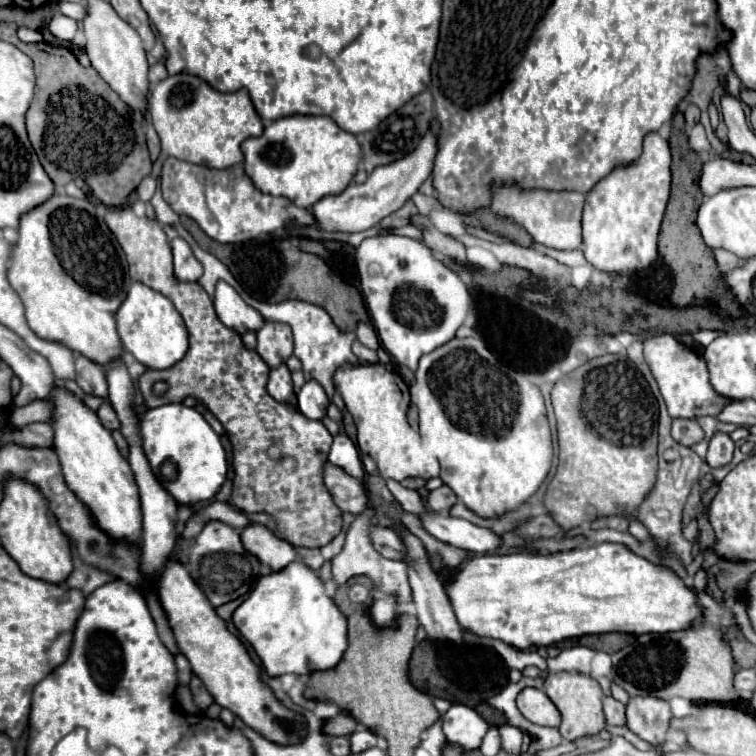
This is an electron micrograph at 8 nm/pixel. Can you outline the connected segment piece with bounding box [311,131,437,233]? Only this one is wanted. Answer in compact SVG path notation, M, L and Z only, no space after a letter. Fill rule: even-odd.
M429 131L411 155L407 155L391 165L377 167L367 177L367 181L361 185L349 185L339 195L327 195L327 197L319 199L311 207L311 213L315 217L315 227L321 231L331 231L331 233L335 233L335 231L357 233L357 231L375 227L383 217L397 211L421 187L421 183L431 175L435 153L437 153L437 135L435 135L435 131Z

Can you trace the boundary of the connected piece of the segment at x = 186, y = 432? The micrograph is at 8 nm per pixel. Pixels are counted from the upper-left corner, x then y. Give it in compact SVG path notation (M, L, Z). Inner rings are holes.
M183 403L149 409L141 419L141 439L153 473L165 483L177 503L193 505L215 497L227 477L225 449L219 435L197 409Z

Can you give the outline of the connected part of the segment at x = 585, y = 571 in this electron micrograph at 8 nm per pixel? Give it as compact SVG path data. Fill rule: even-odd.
M603 543L591 547L577 547L571 551L533 555L533 553L509 553L509 555L483 555L461 563L453 581L447 587L449 601L463 629L481 635L501 639L517 649L529 649L539 645L551 645L569 637L581 637L591 633L671 633L689 629L701 621L703 607L693 589L665 565L655 565L645 557L631 553L625 545Z

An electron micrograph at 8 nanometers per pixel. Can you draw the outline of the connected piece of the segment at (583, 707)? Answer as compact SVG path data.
M549 673L543 685L543 691L561 711L563 721L559 725L559 733L569 741L575 741L583 735L597 735L601 729L605 729L605 717L601 707L603 691L593 677L581 675L581 673Z

